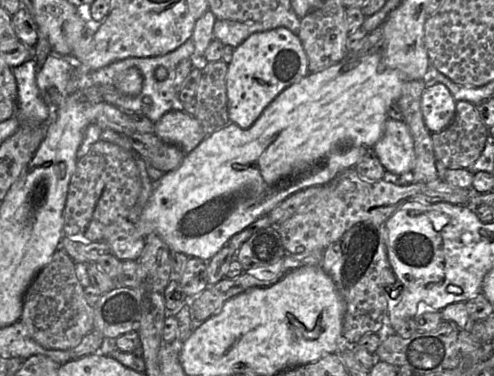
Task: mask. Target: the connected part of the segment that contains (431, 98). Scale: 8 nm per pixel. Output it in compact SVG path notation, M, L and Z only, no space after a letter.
M427 84L421 99L421 110L425 125L431 133L440 132L449 126L455 116L456 103L445 85Z

